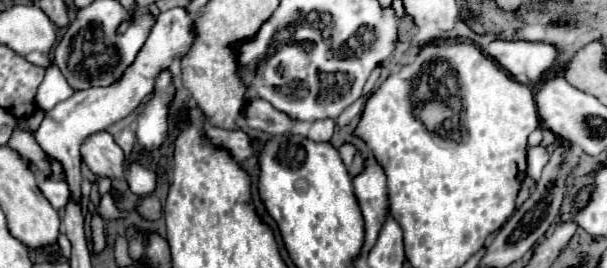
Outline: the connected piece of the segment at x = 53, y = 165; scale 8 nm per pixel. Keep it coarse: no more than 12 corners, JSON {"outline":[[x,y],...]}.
{"outline":[[48,156],[50,174],[46,180],[66,180],[64,166]]}

